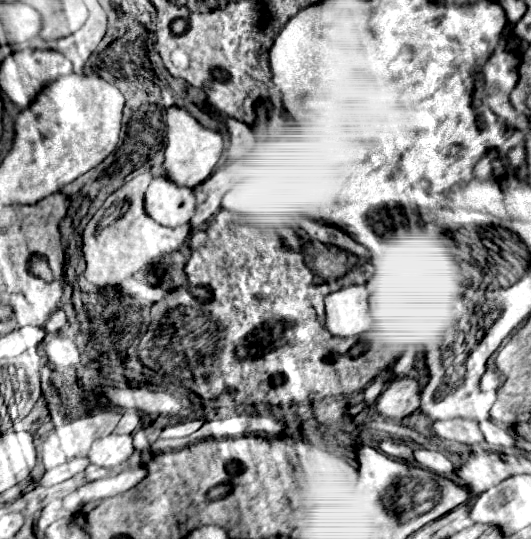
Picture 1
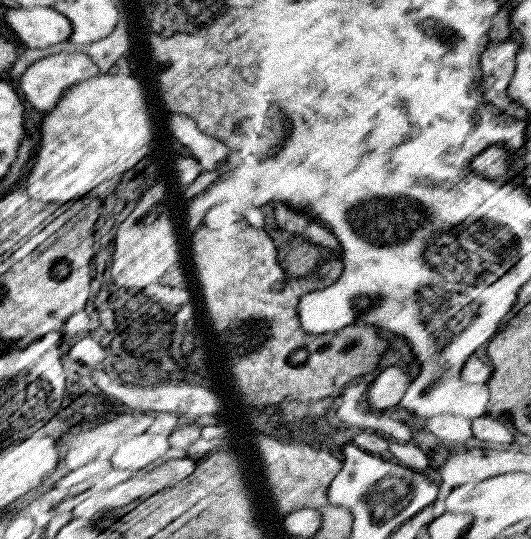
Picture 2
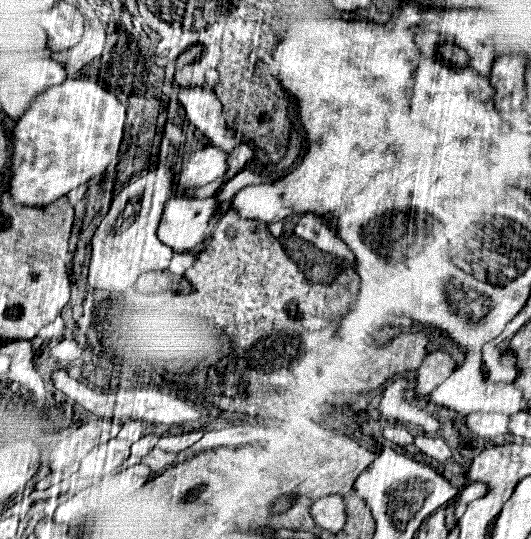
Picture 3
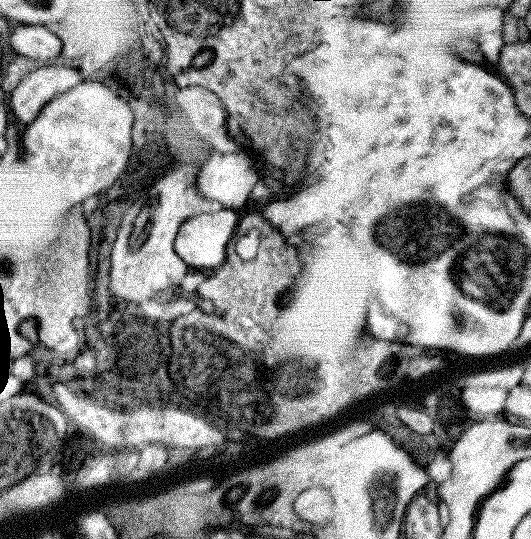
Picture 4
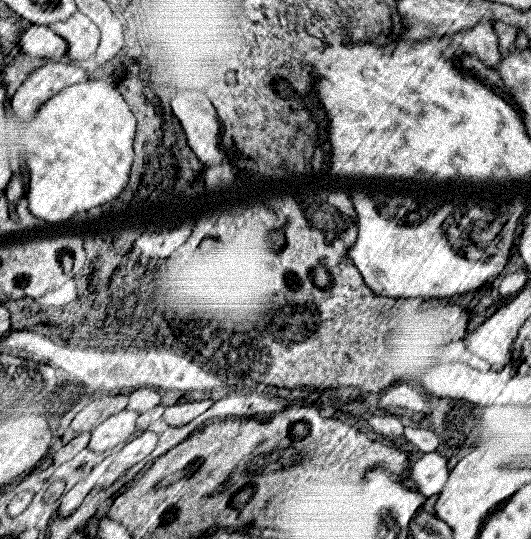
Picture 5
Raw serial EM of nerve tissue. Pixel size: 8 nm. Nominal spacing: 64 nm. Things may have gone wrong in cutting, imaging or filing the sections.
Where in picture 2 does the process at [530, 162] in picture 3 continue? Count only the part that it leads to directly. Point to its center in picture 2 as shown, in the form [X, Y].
[495, 165]

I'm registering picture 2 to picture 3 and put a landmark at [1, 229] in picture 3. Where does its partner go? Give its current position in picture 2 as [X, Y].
[30, 224]

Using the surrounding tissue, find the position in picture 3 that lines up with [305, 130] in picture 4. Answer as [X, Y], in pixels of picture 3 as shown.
[291, 119]

